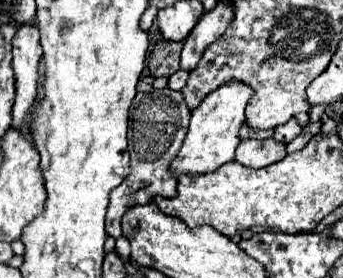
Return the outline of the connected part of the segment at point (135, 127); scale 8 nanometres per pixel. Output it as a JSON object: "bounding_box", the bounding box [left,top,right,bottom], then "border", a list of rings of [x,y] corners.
{"bounding_box":[106,89,190,239],"border":[[[152,89],[138,93],[130,107],[128,119],[128,151],[130,151],[130,175],[110,193],[110,205],[106,211],[106,235],[118,239],[122,235],[120,219],[130,205],[144,205],[156,197],[176,197],[176,179],[168,175],[168,163],[176,157],[180,143],[188,131],[190,109],[184,97],[172,89]]]}

